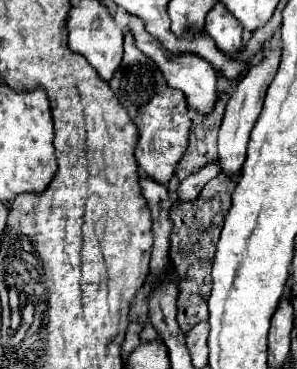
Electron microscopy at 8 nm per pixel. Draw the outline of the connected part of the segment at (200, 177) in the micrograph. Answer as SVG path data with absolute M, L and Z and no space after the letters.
M220 159L204 165L204 167L200 167L200 171L196 171L194 175L188 175L188 177L178 185L178 199L190 201L190 199L198 197L200 191L202 191L202 187L204 187L210 179L214 179L220 171L222 171Z

